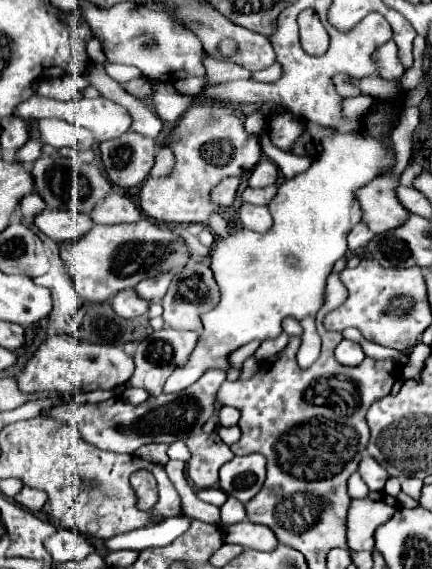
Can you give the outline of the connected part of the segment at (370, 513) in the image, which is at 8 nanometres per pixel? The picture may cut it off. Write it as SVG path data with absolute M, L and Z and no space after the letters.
M378 495L378 499L354 499L348 509L348 547L352 551L374 549L374 529L396 513L396 499Z

